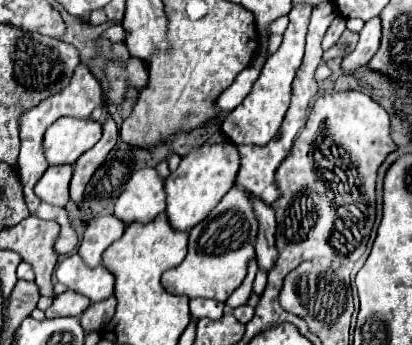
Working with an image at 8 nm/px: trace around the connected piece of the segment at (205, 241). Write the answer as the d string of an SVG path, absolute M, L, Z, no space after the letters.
M232 188L224 200L196 224L190 232L188 254L182 264L162 274L162 286L170 294L184 294L188 298L212 298L224 302L244 280L248 272L248 260L256 258L256 236L258 220L254 214L252 198L240 188Z

